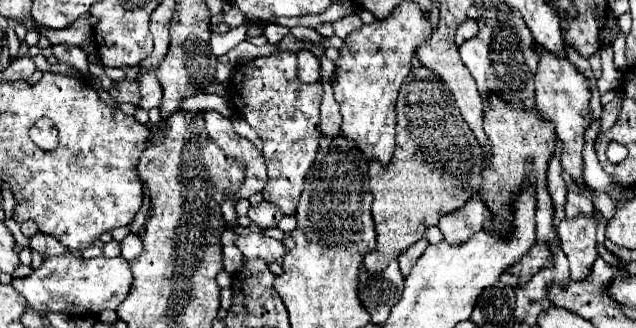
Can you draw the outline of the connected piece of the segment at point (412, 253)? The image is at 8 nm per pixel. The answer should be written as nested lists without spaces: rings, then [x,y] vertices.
[[[421,240],[421,242],[417,242],[415,246],[411,246],[411,248],[407,248],[407,252],[403,252],[401,256],[399,256],[399,266],[401,266],[401,274],[403,276],[407,276],[409,272],[411,272],[411,266],[417,262],[417,258],[421,256],[421,252],[427,248],[427,240]]]

